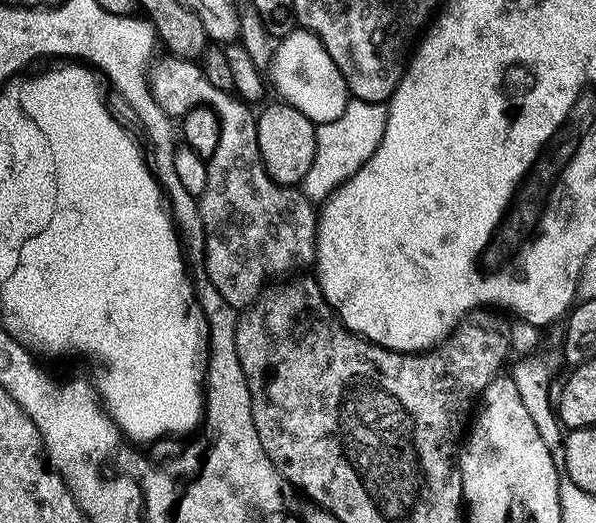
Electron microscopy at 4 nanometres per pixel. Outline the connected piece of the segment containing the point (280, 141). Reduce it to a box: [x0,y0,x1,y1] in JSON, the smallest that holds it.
[256,100,316,187]

